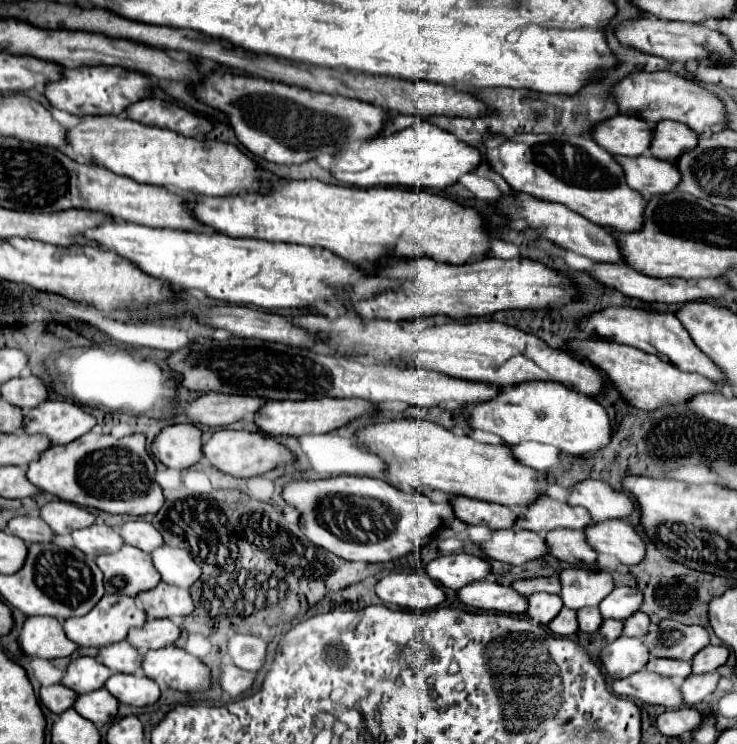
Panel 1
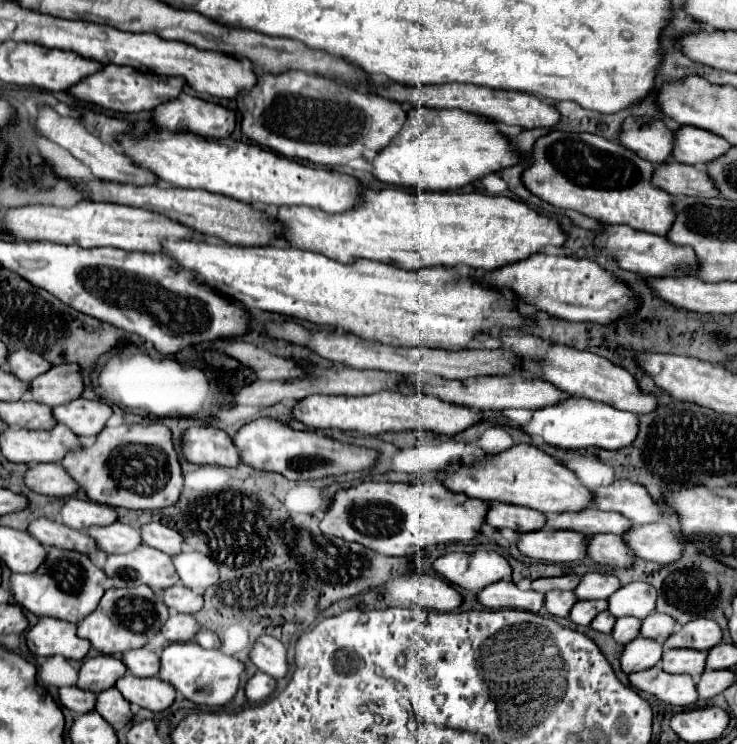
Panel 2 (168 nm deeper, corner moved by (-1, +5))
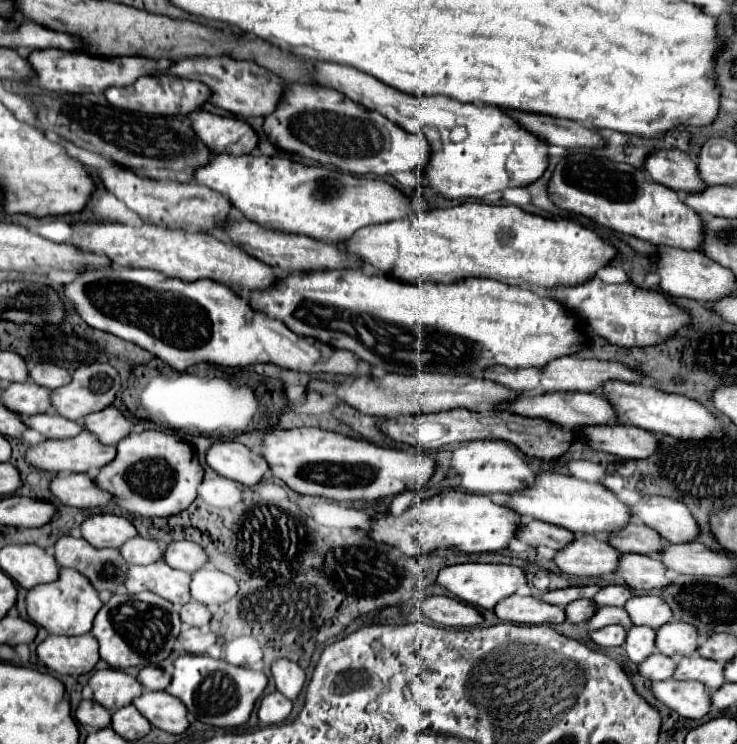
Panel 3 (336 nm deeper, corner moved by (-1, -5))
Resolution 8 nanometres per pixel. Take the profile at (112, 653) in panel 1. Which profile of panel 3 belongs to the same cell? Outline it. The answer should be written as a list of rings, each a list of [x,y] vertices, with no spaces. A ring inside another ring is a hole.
[[[145,666],[139,672],[139,680],[145,686],[145,690],[165,690],[171,682],[171,674],[167,674],[159,666]]]

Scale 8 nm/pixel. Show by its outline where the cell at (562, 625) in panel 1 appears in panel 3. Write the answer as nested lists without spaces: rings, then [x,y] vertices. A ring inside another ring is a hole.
[[[601,606],[597,610],[597,614],[589,620],[589,624],[591,624],[591,630],[597,630],[597,628],[603,628],[609,624],[619,624],[623,628],[633,626],[629,614],[625,614],[625,608],[613,608],[613,606]]]

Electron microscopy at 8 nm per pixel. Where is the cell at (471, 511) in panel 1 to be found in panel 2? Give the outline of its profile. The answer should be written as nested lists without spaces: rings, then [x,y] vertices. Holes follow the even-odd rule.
[[[493,502],[485,514],[485,524],[493,528],[511,528],[517,532],[533,532],[545,528],[545,514],[525,506]]]

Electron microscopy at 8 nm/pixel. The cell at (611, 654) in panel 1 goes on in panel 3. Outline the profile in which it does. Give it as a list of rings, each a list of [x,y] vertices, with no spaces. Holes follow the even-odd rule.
[[[653,654],[639,664],[639,672],[649,680],[669,680],[675,674],[677,662],[663,654]]]

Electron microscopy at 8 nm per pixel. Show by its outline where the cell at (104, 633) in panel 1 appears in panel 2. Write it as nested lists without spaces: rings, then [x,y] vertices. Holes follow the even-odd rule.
[[[149,586],[137,588],[109,588],[101,598],[97,610],[77,624],[77,636],[91,642],[91,648],[101,654],[123,654],[131,648],[141,648],[151,636],[159,632],[169,616],[167,606],[161,598],[155,598]]]

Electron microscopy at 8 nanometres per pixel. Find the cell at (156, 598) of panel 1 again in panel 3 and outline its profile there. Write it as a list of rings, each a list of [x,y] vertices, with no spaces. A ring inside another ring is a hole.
[[[191,600],[185,606],[181,606],[181,620],[187,626],[203,628],[203,626],[207,626],[211,622],[211,610],[205,604]]]

